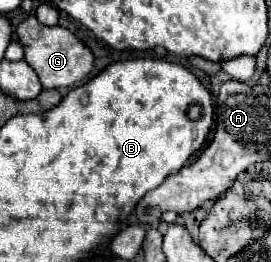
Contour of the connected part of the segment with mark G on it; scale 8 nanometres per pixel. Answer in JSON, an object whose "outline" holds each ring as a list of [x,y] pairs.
{"outline":[[[28,17],[24,23],[18,25],[16,29],[18,41],[24,47],[26,53],[26,63],[36,69],[44,89],[58,89],[58,87],[74,87],[82,79],[90,75],[94,69],[94,55],[90,47],[86,47],[74,33],[68,29],[56,25],[56,27],[46,27],[36,21],[36,17]]]}

